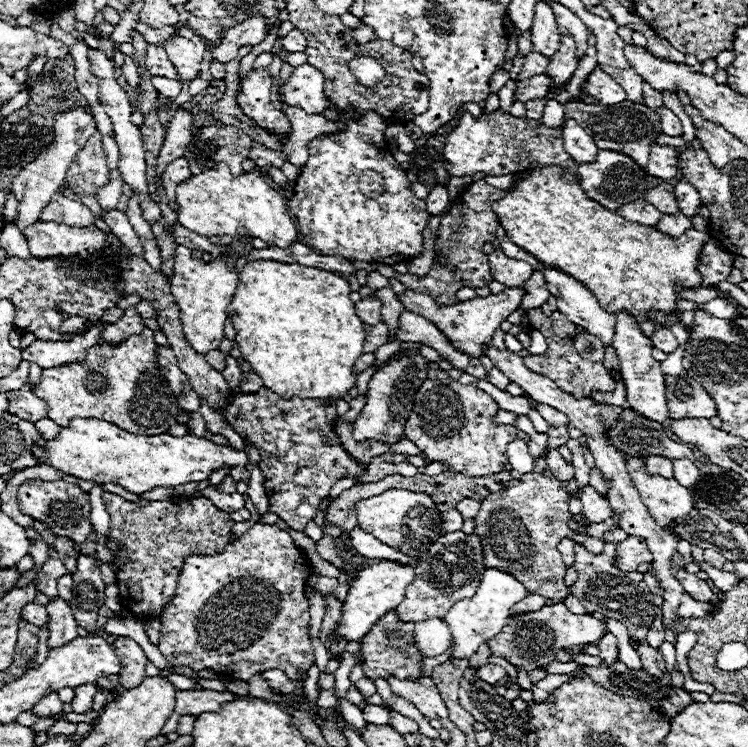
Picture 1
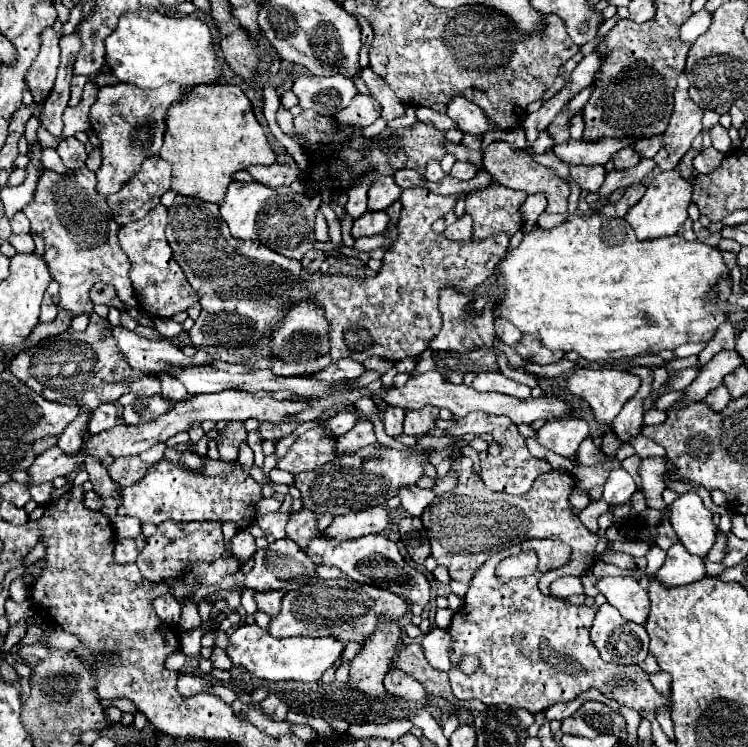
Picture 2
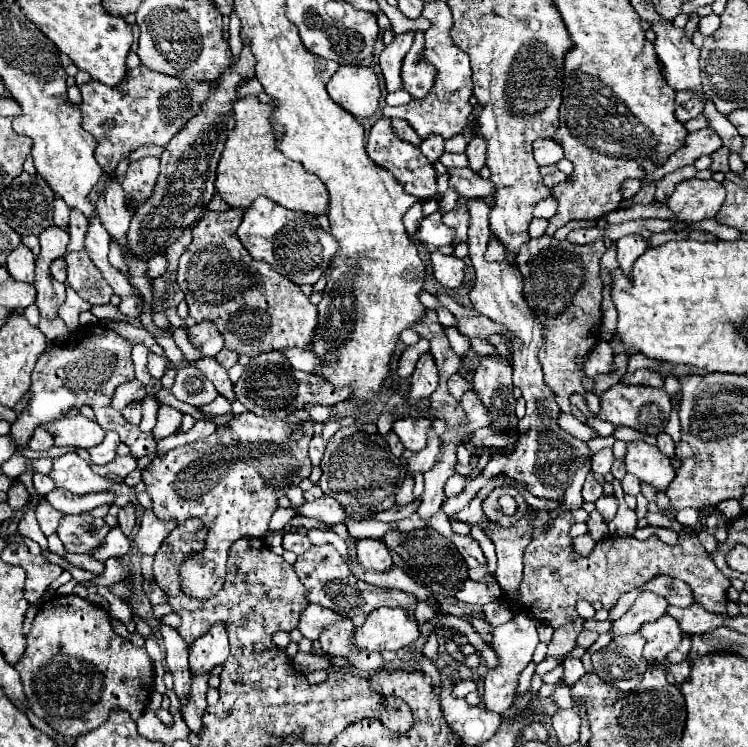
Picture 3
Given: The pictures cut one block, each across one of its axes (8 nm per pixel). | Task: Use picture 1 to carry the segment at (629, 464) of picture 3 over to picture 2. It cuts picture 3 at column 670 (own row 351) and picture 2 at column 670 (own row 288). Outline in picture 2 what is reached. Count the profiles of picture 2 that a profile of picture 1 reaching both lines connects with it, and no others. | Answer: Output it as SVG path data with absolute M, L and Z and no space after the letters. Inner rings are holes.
M686 492L680 494L670 506L668 506L668 520L672 524L672 528L676 530L680 542L688 548L688 552L704 558L708 554L708 550L714 546L716 540L716 524L712 522L712 512L702 504L702 498L696 492Z

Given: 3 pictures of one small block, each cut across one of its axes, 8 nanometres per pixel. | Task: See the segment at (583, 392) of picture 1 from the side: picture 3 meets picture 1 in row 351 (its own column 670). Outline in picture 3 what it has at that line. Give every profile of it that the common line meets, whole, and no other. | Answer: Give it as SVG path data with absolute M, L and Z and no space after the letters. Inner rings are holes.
M510 487L495 488L483 502L483 511L488 515L492 524L510 527L520 518L534 518L534 524L532 524L534 532L532 532L528 548L524 550L524 580L518 586L516 596L512 598L536 620L552 624L554 630L560 628L558 638L564 634L564 640L554 638L548 644L546 658L536 666L538 676L544 676L550 670L554 670L560 664L560 658L568 652L568 648L574 646L576 636L584 630L582 626L584 618L580 618L576 612L576 604L580 600L604 602L604 608L610 610L616 604L620 594L632 588L640 588L648 580L660 574L666 574L666 576L674 576L690 584L696 602L704 606L708 612L726 614L726 590L730 586L730 580L716 568L714 560L704 550L698 538L680 536L680 542L676 546L668 546L654 534L648 540L638 540L634 536L626 536L626 538L606 536L600 542L596 542L590 556L584 558L574 552L572 538L568 534L574 524L574 518L570 512L562 512L560 516L552 518L548 510L534 510L532 506L524 502L522 494L512 491ZM508 493L518 500L518 506L520 506L514 516L505 516L497 508L501 495Z

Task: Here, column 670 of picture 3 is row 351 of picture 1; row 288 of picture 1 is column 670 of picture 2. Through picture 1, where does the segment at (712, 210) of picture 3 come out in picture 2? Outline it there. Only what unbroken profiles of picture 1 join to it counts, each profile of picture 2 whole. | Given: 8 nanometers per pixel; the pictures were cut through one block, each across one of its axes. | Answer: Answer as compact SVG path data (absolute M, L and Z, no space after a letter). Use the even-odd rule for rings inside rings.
M678 170L670 172L660 172L652 184L648 186L644 198L630 208L626 220L634 228L636 236L640 240L652 240L652 238L662 238L662 236L672 236L678 232L678 228L686 222L688 218L688 206L692 204L692 182L684 180Z

